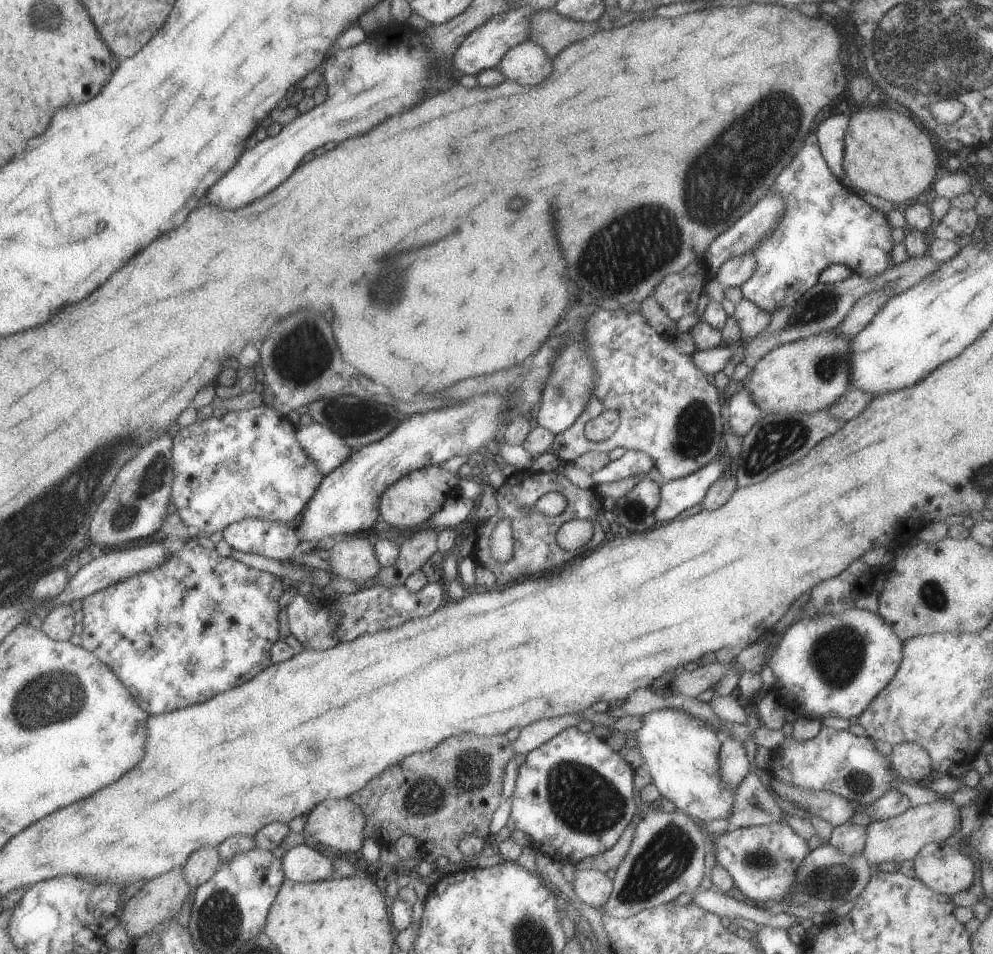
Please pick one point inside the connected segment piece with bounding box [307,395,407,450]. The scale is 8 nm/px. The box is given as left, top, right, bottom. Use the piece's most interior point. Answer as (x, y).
(359, 422)

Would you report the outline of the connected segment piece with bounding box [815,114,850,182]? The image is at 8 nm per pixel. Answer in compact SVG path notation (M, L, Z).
M833 115L820 122L815 132L821 156L824 158L830 173L839 182L844 174L842 167L844 134L849 122L850 117L846 115Z

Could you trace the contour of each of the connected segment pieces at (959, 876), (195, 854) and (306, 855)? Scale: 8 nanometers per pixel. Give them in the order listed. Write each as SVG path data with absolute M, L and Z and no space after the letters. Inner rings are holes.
M945 843L924 844L912 860L915 876L936 893L952 897L974 882L977 863Z
M216 847L194 850L183 864L182 872L191 888L207 882L218 867L220 858Z
M305 844L288 850L280 861L284 878L291 882L312 883L331 879L334 871L331 858Z

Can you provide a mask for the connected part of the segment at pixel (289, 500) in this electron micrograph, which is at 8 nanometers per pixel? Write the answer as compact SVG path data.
M265 404L254 408L248 408L238 411L229 411L222 418L210 417L208 419L197 419L194 423L186 428L177 430L177 434L172 439L172 469L174 479L171 483L170 502L175 506L176 513L186 526L195 526L198 530L203 530L207 534L213 534L217 530L222 531L231 523L243 519L263 519L266 521L275 521L290 524L292 518L295 518L307 504L315 489L319 486L322 478L325 476L316 464L304 453L295 436L296 427L287 419L286 416L280 415L274 408Z

